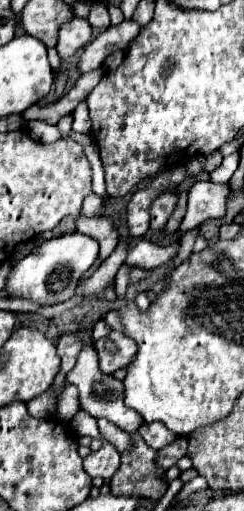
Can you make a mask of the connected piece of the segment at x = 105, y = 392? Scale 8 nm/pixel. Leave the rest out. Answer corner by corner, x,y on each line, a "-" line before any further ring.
85,346
79,354
79,360
75,364
75,368
67,374
67,382
75,384
79,388
79,402
81,408
91,414
93,418
107,418
109,422
117,424
121,430
125,430
127,434
137,432
143,426
143,418
125,406
125,386
121,380
117,380
115,376
107,376
101,372
99,368
99,356
95,352
93,346

